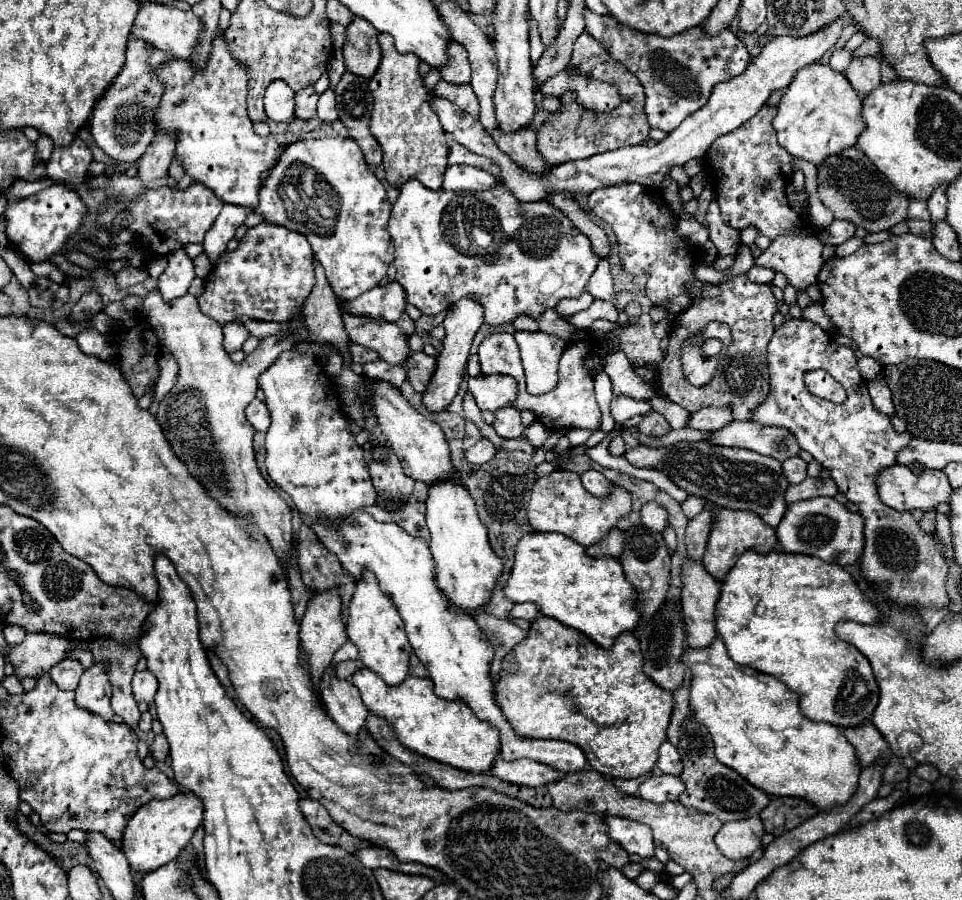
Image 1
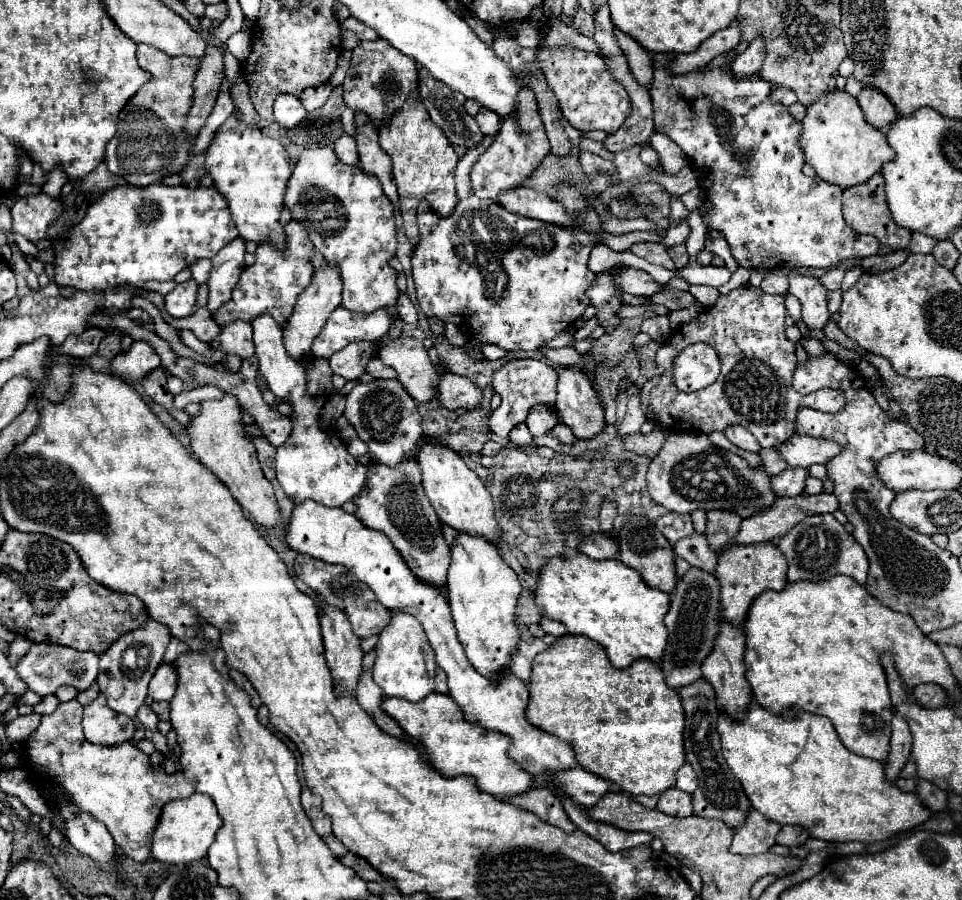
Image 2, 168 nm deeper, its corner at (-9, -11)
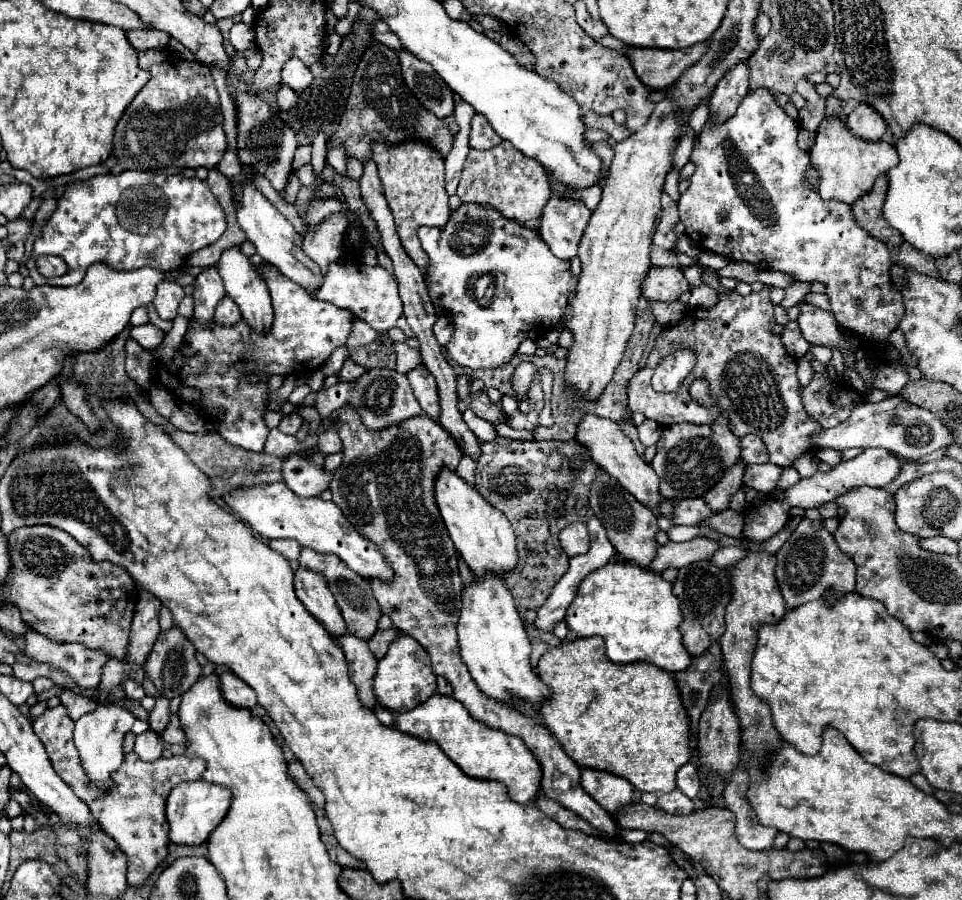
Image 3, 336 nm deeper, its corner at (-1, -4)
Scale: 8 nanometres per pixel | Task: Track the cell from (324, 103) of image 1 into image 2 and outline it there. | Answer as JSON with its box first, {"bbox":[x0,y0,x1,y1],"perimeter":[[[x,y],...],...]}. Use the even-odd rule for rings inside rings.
{"bbox":[335,132,359,164],"perimeter":[[[343,132],[341,138],[335,142],[335,154],[345,164],[357,164],[359,162],[359,154],[357,154],[357,146],[355,146],[353,136]]]}

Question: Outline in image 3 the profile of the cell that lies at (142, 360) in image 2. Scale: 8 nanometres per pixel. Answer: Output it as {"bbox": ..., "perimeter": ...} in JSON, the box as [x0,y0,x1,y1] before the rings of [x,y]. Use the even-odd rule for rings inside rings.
{"bbox":[131,323,165,351],"perimeter":[[[147,323],[147,325],[139,325],[139,327],[131,327],[131,337],[133,337],[143,349],[151,351],[151,349],[157,349],[157,347],[161,345],[165,333],[163,333],[159,327]]]}

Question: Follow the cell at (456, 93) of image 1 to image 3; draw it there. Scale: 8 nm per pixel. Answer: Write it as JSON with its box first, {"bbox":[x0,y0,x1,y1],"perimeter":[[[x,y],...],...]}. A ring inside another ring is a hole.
{"bbox":[469,115,501,149],"perimeter":[[[475,115],[471,121],[471,137],[469,137],[469,145],[473,149],[493,149],[501,143],[501,137],[495,135],[495,131],[491,129],[489,121],[485,121],[483,115]]]}

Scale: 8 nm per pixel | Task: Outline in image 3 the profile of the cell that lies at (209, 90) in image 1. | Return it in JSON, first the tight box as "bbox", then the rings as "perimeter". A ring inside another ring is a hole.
{"bbox":[233,181,323,297],"perimeter":[[[233,181],[235,187],[241,187],[241,205],[235,209],[237,211],[237,221],[241,229],[247,233],[249,241],[257,247],[257,255],[265,261],[275,265],[285,277],[289,277],[293,283],[299,283],[311,297],[317,295],[317,289],[323,285],[323,277],[319,273],[319,267],[313,265],[313,261],[303,253],[301,249],[301,235],[293,229],[293,225],[271,205],[261,191],[257,191],[251,183],[237,183]]]}

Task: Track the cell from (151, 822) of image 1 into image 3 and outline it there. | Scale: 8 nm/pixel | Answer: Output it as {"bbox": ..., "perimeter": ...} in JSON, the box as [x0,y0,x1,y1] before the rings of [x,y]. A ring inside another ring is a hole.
{"bbox":[167,781,231,845],"perimeter":[[[187,781],[179,783],[169,799],[167,799],[167,821],[169,821],[169,837],[173,843],[183,845],[203,845],[207,843],[207,837],[213,833],[213,829],[223,821],[231,807],[231,791],[227,787],[217,787],[209,781]]]}

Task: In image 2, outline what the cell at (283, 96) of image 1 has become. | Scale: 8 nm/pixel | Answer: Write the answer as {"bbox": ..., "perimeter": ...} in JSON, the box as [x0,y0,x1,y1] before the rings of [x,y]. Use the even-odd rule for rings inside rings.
{"bbox":[275,94,305,130],"perimeter":[[[279,94],[275,98],[275,120],[281,128],[291,130],[305,118],[305,108],[293,94]]]}

